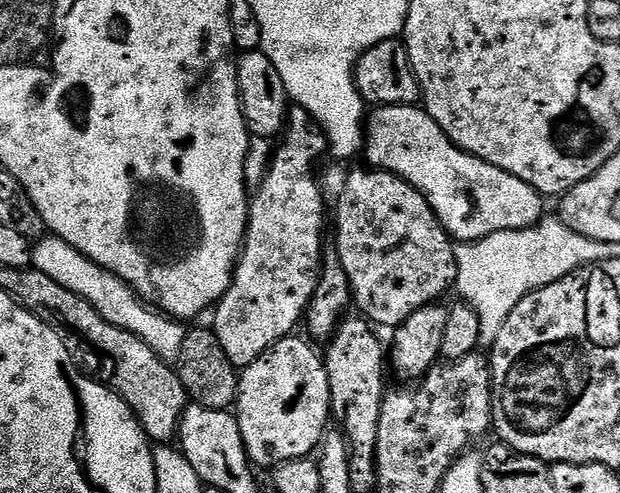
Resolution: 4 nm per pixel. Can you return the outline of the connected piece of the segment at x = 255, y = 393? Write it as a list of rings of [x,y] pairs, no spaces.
[[[284,337],[274,343],[239,375],[240,389],[236,392],[234,413],[242,432],[244,451],[248,454],[248,461],[256,468],[275,468],[283,462],[309,457],[319,447],[320,439],[330,426],[332,401],[328,377],[324,372],[324,359],[307,346],[309,343],[303,337],[296,337]]]

